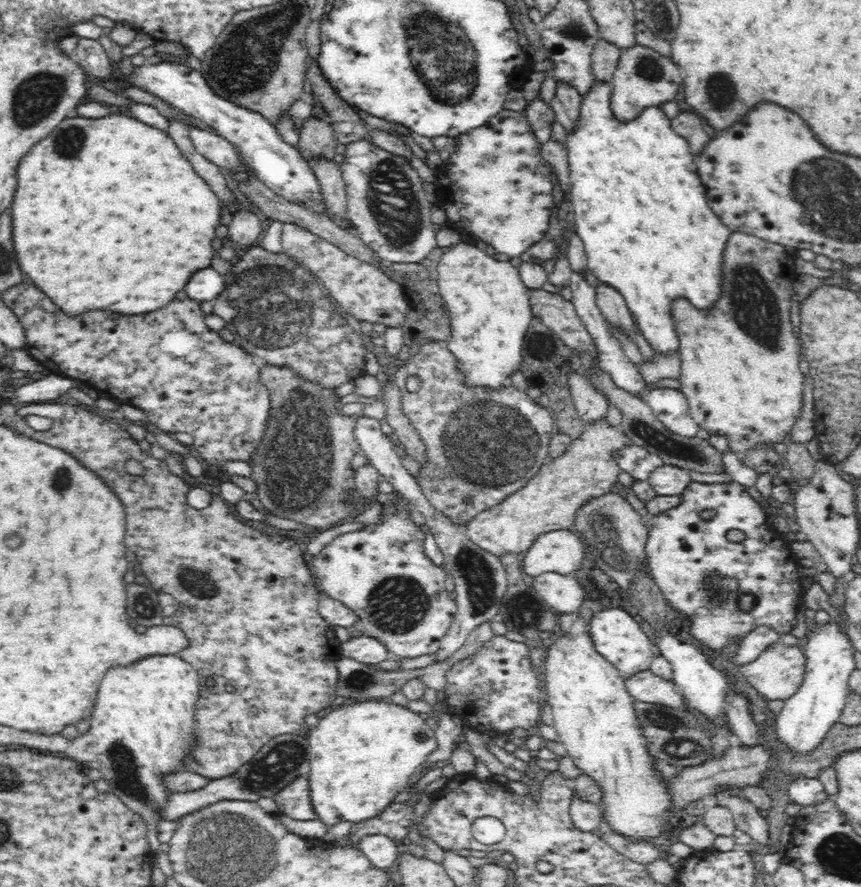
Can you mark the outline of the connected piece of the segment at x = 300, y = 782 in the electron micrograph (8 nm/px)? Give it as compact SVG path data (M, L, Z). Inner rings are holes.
M298 775L296 780L282 788L273 798L279 813L294 820L312 820L317 818L310 799L310 782L306 775Z

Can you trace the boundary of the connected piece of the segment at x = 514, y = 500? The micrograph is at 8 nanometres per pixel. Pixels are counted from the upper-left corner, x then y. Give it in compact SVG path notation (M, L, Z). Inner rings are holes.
M605 418L584 424L583 433L572 440L562 457L548 459L520 490L474 516L464 524L464 533L478 548L498 557L507 552L522 556L540 534L572 530L575 514L586 501L610 493L621 470L614 454L624 446L632 446L631 442Z

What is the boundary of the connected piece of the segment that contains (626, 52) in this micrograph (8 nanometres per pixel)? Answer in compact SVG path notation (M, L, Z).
M636 44L621 51L617 68L610 80L611 109L620 122L630 122L642 114L642 110L650 106L660 107L661 104L674 100L682 83L681 70L670 56L662 56L649 46Z

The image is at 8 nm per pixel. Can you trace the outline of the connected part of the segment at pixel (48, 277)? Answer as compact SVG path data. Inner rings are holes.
M112 113L104 118L82 118L70 116L57 126L48 138L40 140L25 154L18 163L18 190L12 204L12 240L16 260L20 270L38 286L54 305L62 308L70 317L81 316L86 310L110 310L120 314L144 314L166 306L174 300L174 294L180 292L188 278L200 270L210 266L212 260L212 240L216 238L216 226L220 224L220 208L222 201L214 191L206 185L206 181L194 174L190 161L181 153L169 133L146 125L134 117Z

